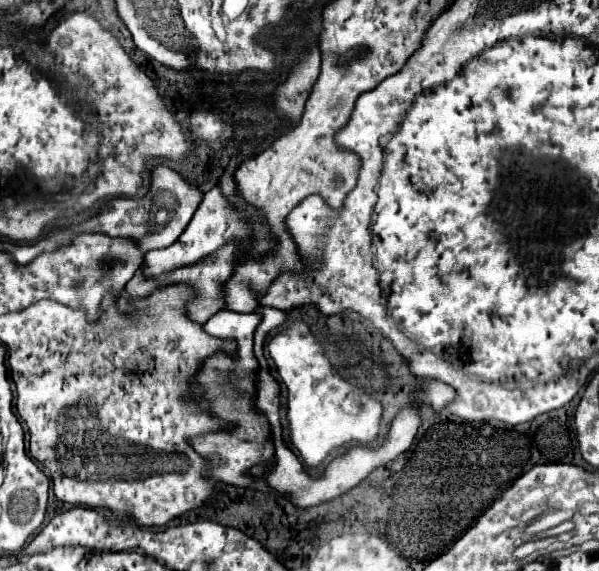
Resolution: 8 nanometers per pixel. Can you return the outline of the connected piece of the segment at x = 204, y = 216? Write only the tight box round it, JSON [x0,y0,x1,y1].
[144,188,248,276]

